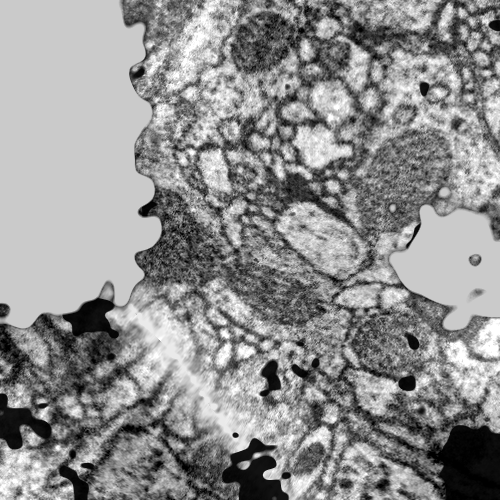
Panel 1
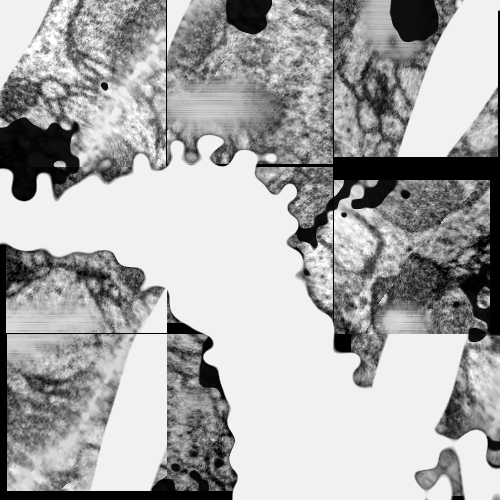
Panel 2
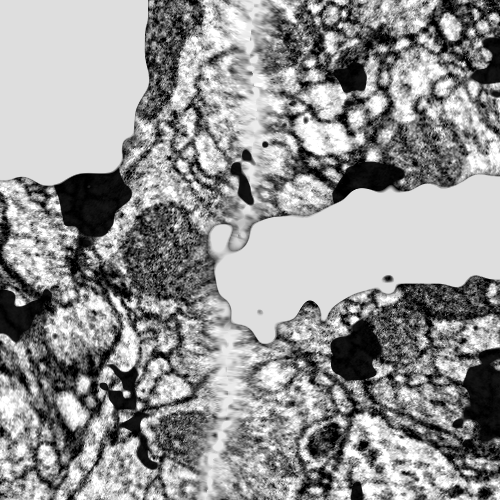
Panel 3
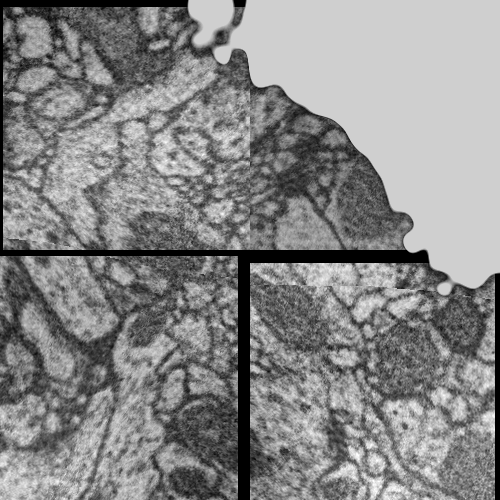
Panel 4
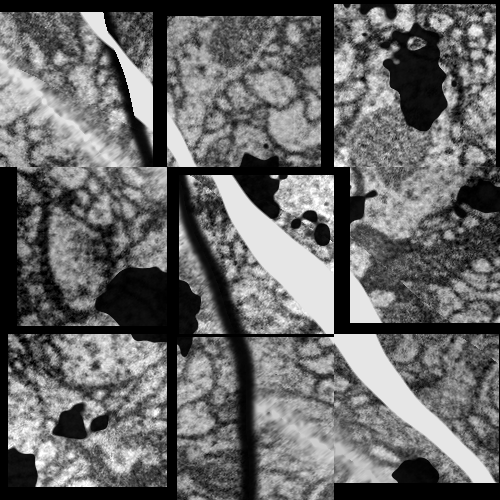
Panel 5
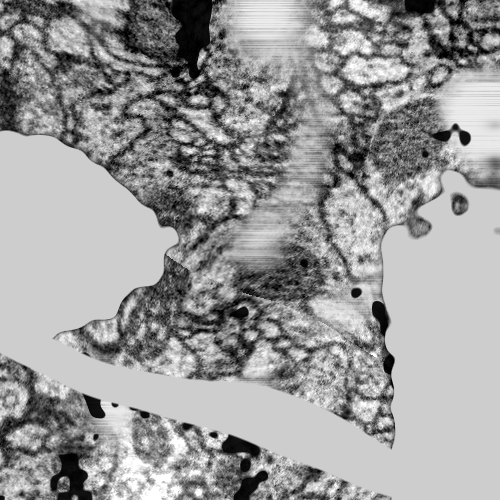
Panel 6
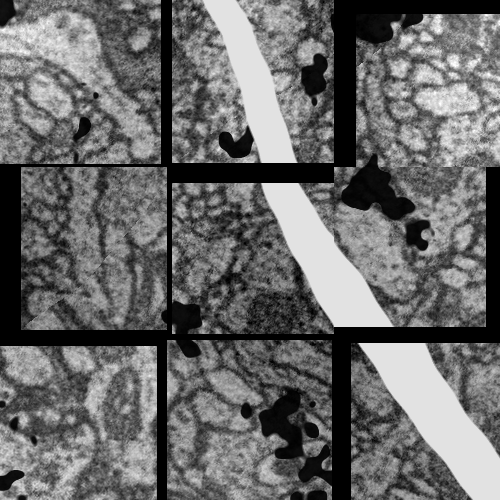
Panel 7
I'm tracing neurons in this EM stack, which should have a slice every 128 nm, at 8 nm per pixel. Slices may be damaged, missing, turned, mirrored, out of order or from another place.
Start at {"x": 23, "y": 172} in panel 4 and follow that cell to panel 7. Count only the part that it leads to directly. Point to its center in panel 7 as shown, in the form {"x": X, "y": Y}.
{"x": 53, "y": 220}

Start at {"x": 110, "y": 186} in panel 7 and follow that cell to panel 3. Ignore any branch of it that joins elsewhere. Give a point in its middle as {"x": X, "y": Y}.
{"x": 156, "y": 242}

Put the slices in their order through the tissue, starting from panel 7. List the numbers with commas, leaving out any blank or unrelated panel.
7, 6, 4, 1, 3, 5, 2

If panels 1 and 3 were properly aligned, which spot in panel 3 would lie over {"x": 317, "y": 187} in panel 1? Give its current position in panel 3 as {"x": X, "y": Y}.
{"x": 325, "y": 168}

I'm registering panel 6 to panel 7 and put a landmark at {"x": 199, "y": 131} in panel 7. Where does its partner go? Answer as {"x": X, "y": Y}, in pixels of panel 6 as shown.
{"x": 219, "y": 99}

